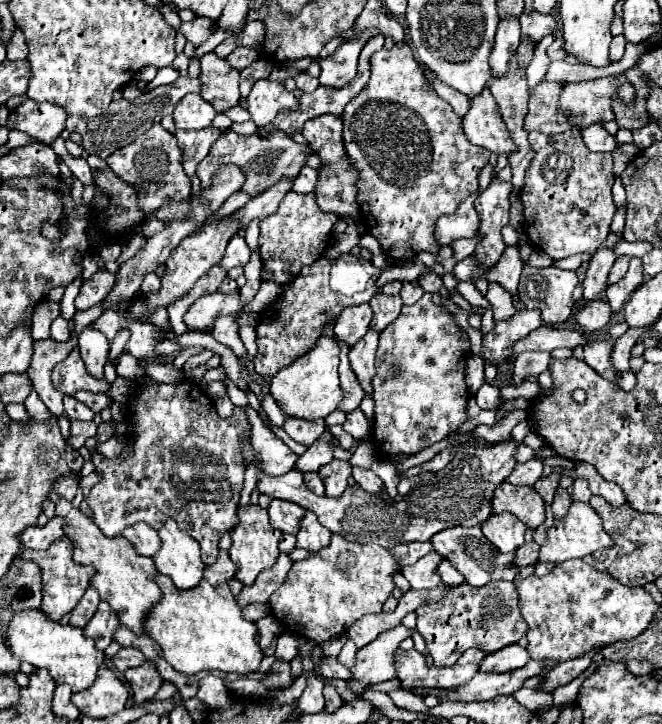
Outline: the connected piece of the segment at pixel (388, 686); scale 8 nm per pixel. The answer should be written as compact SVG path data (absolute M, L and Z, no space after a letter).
M391 679L385 682L369 685L366 687L366 691L372 690L372 691L380 691L384 693L389 693L390 691L398 690L398 689L403 689L400 686L400 682L398 679Z

